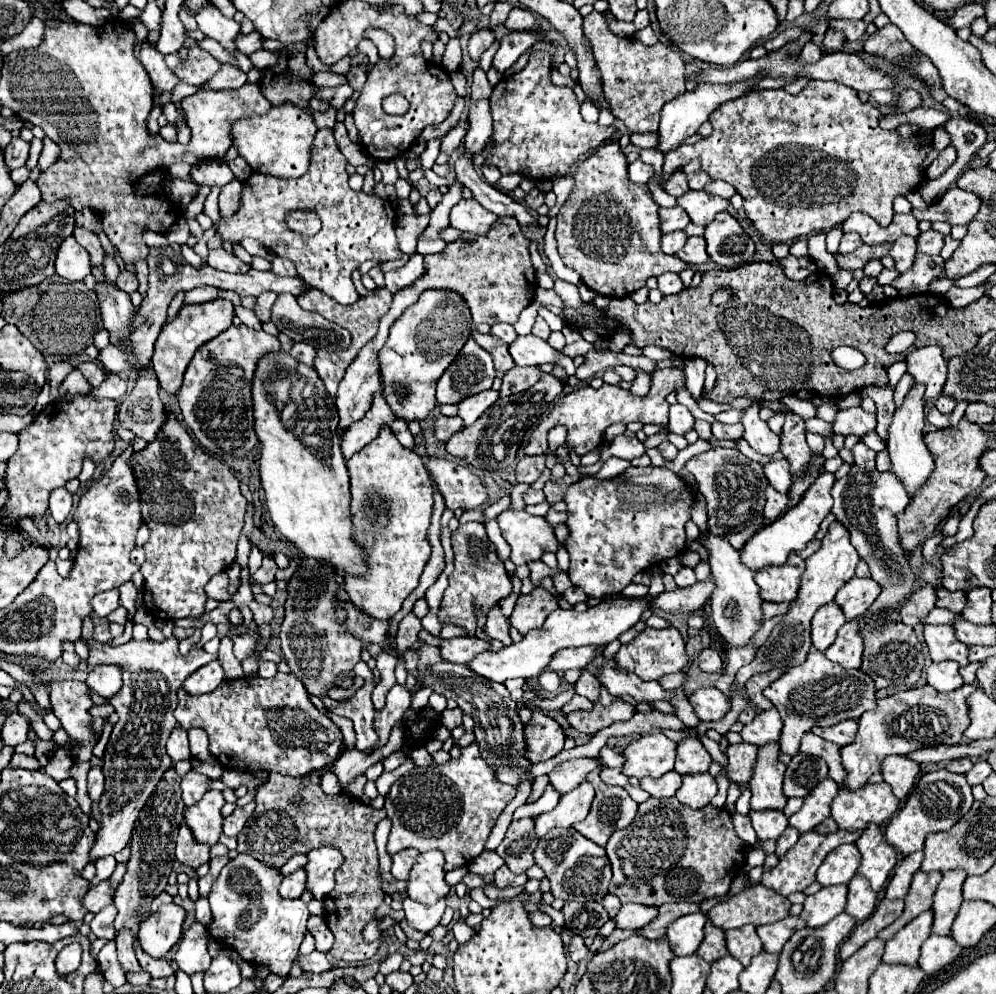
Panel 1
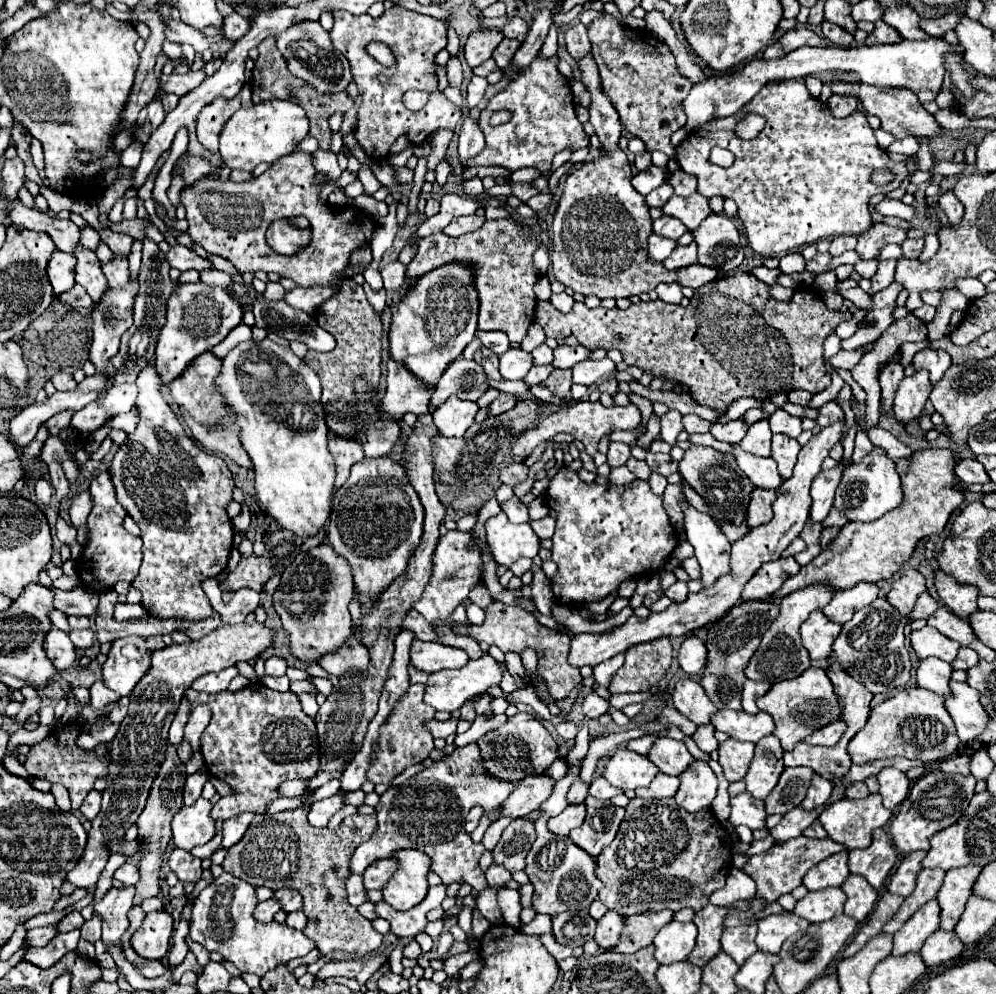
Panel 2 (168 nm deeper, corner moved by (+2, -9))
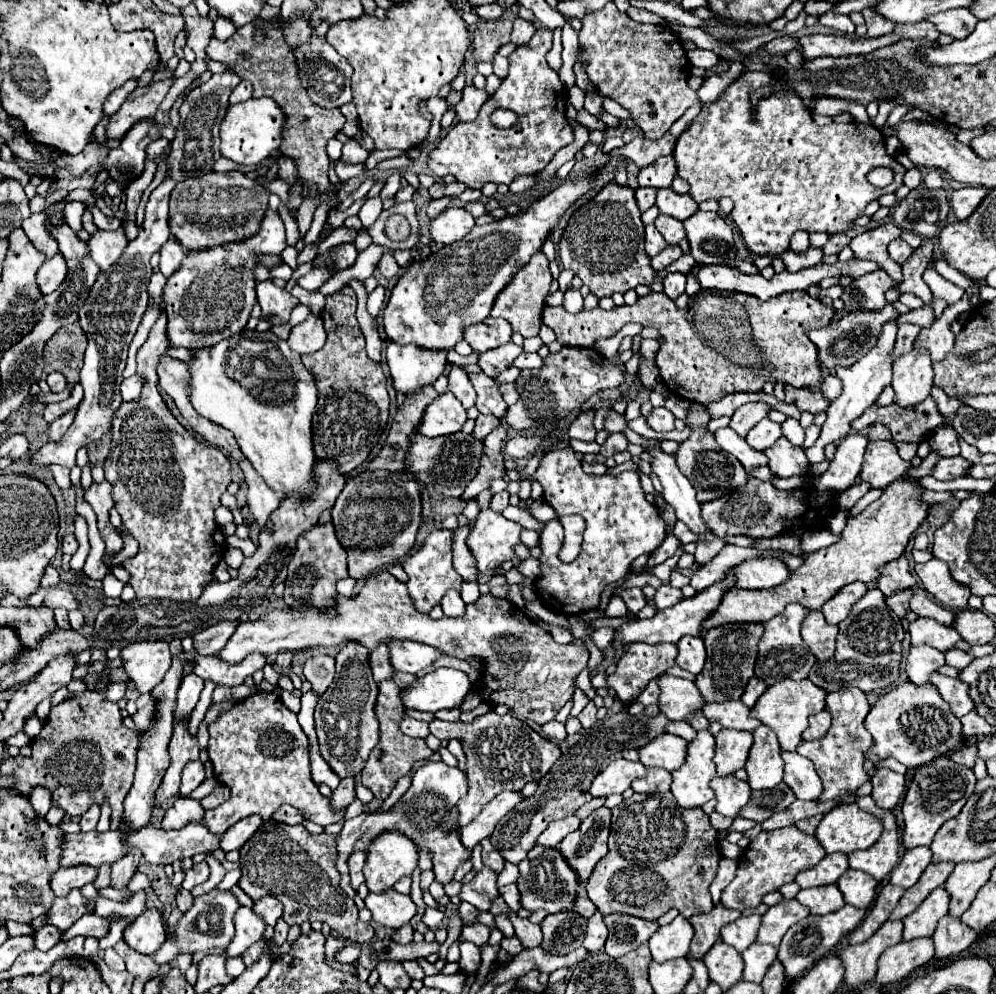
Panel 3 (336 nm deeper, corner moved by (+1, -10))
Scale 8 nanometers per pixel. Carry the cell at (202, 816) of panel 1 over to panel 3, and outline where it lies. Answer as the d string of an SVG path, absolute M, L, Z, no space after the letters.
M177 798L165 812L161 828L163 830L179 830L191 822L201 822L203 820L203 806L199 800L193 798Z

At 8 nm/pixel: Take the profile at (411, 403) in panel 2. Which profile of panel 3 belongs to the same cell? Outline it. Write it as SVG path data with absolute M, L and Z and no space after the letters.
M387 346L387 364L393 378L395 392L413 394L425 386L433 386L445 372L447 352L429 354L429 350L417 350L417 346Z

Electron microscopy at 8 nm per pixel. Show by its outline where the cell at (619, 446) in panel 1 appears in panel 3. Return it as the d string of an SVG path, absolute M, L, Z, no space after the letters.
M609 434L609 438L605 440L605 444L601 446L601 454L605 456L605 458L613 458L617 452L625 452L627 450L627 438L625 438L625 434Z

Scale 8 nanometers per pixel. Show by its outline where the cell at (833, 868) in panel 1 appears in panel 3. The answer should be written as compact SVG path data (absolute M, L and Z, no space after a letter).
M835 852L835 854L827 854L823 862L819 862L817 866L803 870L801 874L797 874L795 882L801 888L815 888L815 886L827 886L827 884L835 884L847 870L847 854Z

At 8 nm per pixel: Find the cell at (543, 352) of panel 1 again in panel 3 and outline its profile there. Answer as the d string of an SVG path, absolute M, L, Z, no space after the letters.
M513 342L499 346L497 350L487 350L485 354L481 354L479 358L479 366L483 368L483 372L491 378L497 378L501 372L505 372L507 368L513 366L515 358L523 352L521 346L515 346Z

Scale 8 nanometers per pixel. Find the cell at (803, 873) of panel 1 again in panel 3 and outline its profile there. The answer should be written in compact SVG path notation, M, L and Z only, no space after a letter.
M787 826L775 832L761 832L757 840L753 840L739 858L739 870L735 880L723 890L721 904L729 910L747 910L757 908L765 894L779 890L783 884L795 880L795 876L803 870L817 866L827 856L825 848L821 848L815 836L807 836L795 826Z

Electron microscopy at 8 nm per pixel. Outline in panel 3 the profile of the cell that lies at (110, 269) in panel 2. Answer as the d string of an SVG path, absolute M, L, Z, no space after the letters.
M119 228L115 232L103 232L103 230L99 230L87 242L91 258L101 268L101 272L105 272L107 268L111 268L121 258L121 254L127 248L127 244L129 244L129 238L127 238L127 234L125 234L123 228Z

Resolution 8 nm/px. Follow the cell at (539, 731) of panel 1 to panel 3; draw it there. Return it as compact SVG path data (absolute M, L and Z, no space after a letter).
M489 710L483 716L477 716L471 724L463 722L445 722L445 720L433 720L429 724L429 730L439 740L459 738L463 744L463 752L467 758L467 778L469 778L469 792L459 802L459 824L465 826L473 818L479 816L481 808L491 802L495 796L499 796L505 790L521 790L527 782L543 778L555 760L561 756L561 750L557 744L545 740L539 736L531 726L521 722L519 718L505 714L499 716L497 712Z

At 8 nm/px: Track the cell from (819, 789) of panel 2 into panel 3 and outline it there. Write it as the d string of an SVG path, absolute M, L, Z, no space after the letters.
M781 752L785 762L785 782L791 786L799 800L817 800L823 794L823 782L809 758L797 752Z

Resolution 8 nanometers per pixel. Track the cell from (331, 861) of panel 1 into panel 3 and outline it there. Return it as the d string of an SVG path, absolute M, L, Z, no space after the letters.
M263 896L261 900L257 900L253 910L257 910L257 914L261 914L265 918L265 924L269 926L275 926L275 922L283 916L283 904L273 896Z

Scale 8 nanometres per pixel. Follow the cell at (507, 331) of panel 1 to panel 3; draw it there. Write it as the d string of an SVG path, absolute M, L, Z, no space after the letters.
M485 318L477 326L465 330L465 342L471 344L475 352L487 352L511 342L511 326L503 318Z

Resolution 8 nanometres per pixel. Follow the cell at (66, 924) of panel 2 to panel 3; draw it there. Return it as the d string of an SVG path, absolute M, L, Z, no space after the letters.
M43 926L37 934L35 934L35 946L39 950L49 950L51 946L55 946L61 940L63 932L57 926Z

